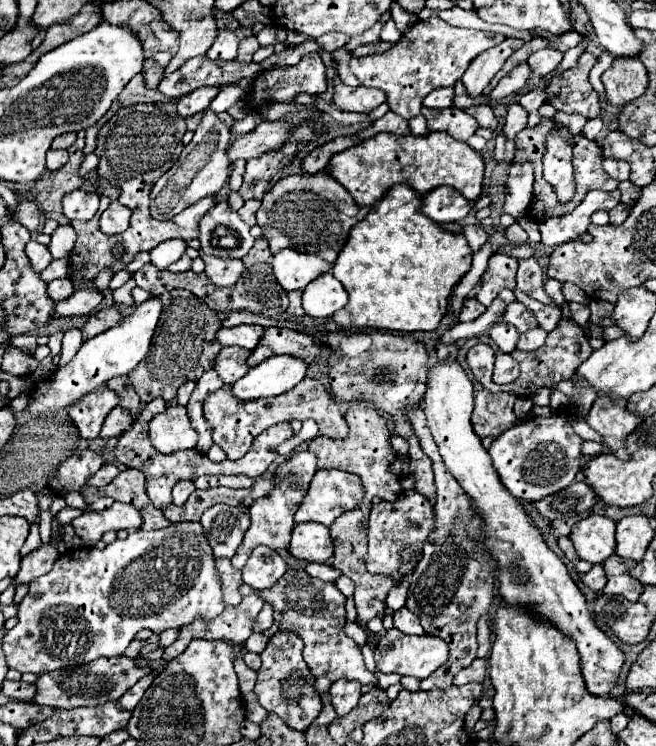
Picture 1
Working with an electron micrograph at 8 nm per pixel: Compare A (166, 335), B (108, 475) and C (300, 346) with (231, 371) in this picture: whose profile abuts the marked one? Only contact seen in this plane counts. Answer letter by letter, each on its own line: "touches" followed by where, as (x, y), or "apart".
A: touches (215, 357)
B: apart
C: touches (247, 358)

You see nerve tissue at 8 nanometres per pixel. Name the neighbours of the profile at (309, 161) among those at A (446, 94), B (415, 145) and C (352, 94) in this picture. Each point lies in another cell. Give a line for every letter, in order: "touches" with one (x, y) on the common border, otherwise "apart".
A: apart
B: touches (340, 151)
C: apart

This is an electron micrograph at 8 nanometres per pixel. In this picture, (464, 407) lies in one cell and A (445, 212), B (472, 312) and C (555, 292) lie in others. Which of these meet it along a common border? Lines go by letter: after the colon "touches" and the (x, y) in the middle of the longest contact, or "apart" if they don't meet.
A: apart
B: apart
C: apart

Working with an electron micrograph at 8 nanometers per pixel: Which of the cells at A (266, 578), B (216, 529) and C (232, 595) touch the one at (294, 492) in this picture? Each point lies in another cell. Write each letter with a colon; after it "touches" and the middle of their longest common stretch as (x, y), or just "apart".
A: touches (253, 549)
B: touches (243, 534)
C: touches (233, 566)

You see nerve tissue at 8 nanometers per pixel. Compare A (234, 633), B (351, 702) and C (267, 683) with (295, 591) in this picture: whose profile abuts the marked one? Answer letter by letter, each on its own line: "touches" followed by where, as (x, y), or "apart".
A: touches (261, 596)
B: touches (346, 679)
C: touches (303, 658)

